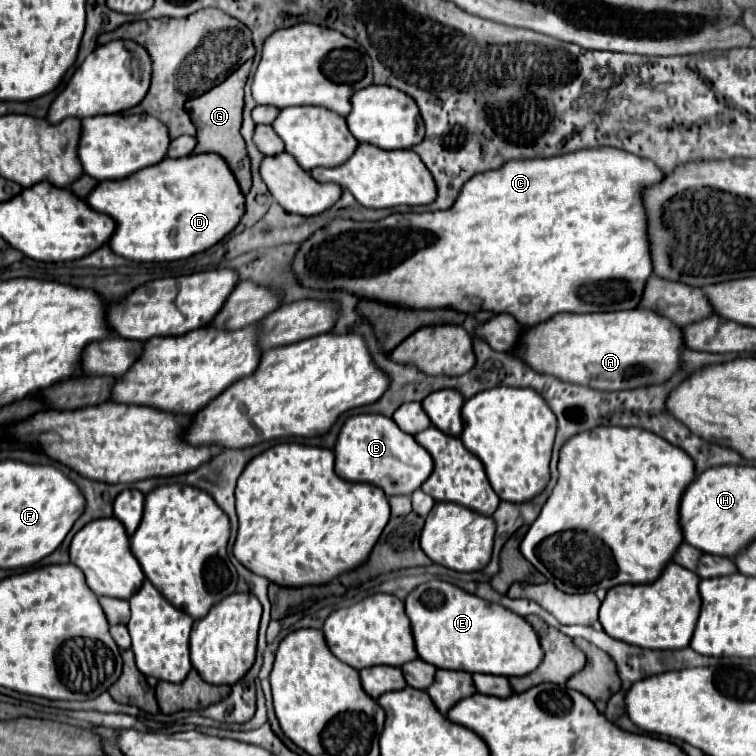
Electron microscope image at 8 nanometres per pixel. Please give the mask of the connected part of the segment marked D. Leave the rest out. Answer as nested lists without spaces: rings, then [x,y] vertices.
[[[220,154],[164,158],[160,164],[142,168],[124,180],[96,184],[96,178],[82,174],[70,190],[78,198],[92,192],[86,198],[90,208],[108,214],[118,224],[110,248],[136,262],[170,262],[204,252],[230,234],[246,210],[242,190]]]

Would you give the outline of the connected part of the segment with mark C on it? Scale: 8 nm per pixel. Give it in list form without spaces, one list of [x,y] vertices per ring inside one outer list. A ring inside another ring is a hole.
[[[592,148],[592,150],[578,150],[562,156],[552,156],[552,158],[532,158],[532,160],[510,160],[506,166],[490,172],[482,172],[474,178],[470,178],[454,206],[450,210],[440,210],[440,212],[408,212],[408,214],[390,214],[382,220],[370,222],[370,220],[344,220],[336,218],[330,222],[330,226],[324,226],[322,230],[316,230],[306,238],[298,252],[294,254],[294,260],[290,264],[296,280],[304,288],[314,288],[314,290],[344,290],[348,294],[354,294],[356,298],[378,298],[378,302],[394,302],[396,306],[410,306],[414,310],[424,310],[430,306],[432,310],[438,310],[438,306],[454,306],[458,312],[464,314],[474,314],[480,310],[486,312],[506,312],[522,326],[534,326],[558,312],[612,312],[612,310],[630,310],[636,308],[646,280],[652,274],[652,262],[650,262],[650,244],[648,244],[648,234],[646,234],[646,212],[642,206],[642,190],[650,184],[656,184],[664,178],[662,170],[640,156],[634,156],[626,150],[618,148]]]

